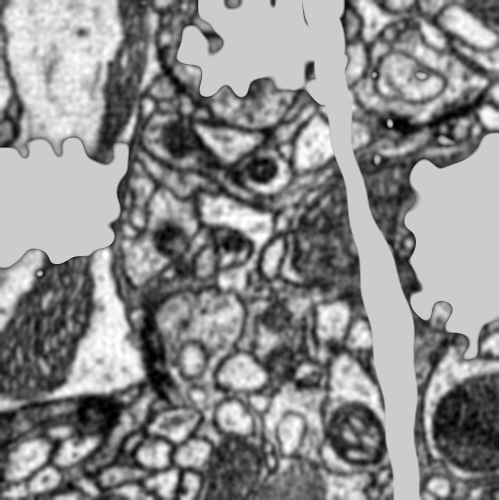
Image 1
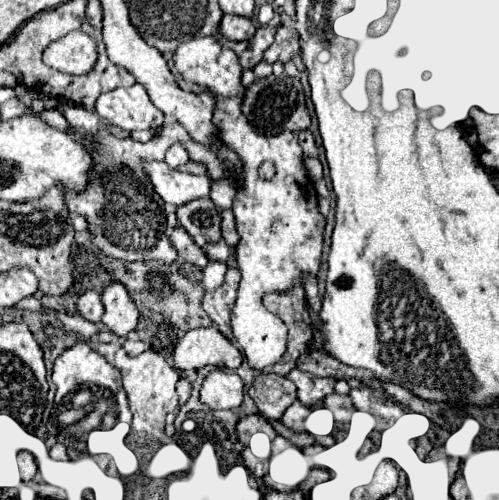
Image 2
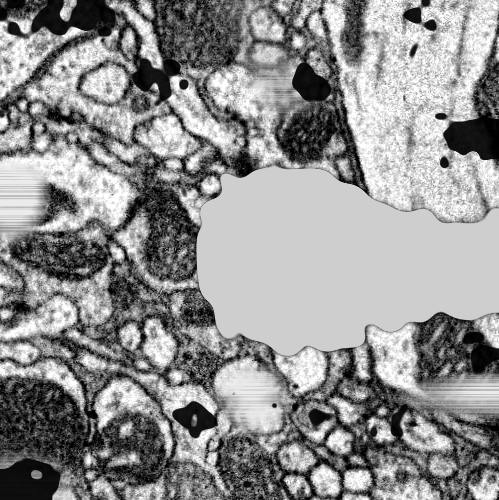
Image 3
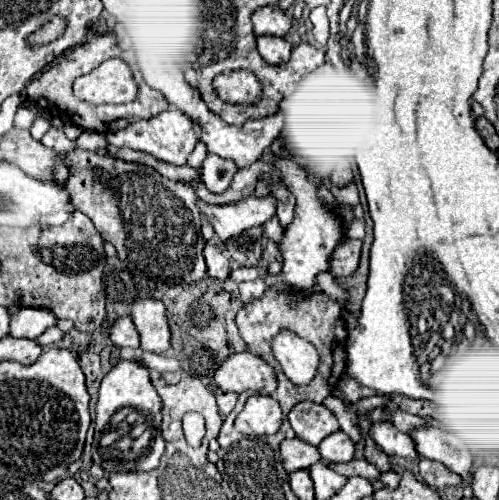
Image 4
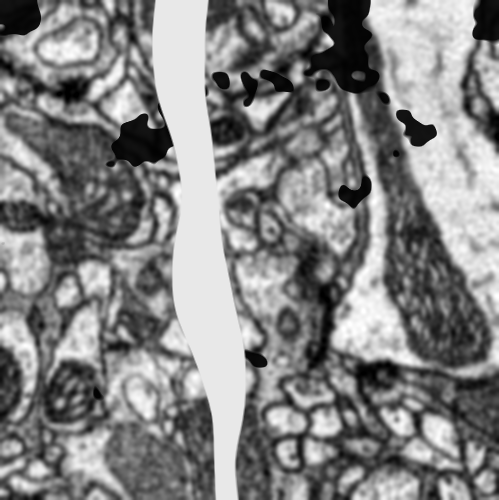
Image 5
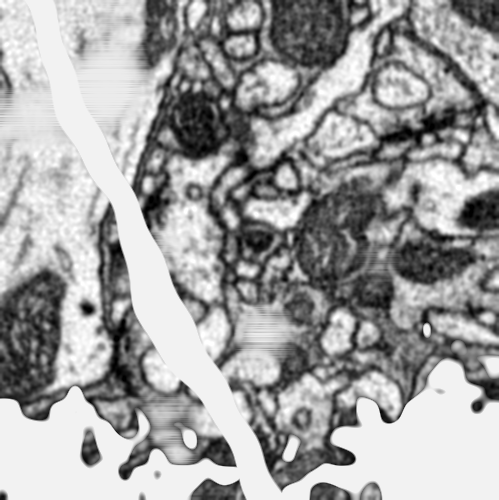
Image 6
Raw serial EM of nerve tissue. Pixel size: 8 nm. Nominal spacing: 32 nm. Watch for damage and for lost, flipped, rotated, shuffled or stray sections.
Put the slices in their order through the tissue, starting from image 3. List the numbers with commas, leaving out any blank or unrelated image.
3, 2, 6, 4, 1, 5

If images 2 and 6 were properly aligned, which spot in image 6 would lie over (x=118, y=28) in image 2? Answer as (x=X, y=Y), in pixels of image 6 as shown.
(x=356, y=58)

